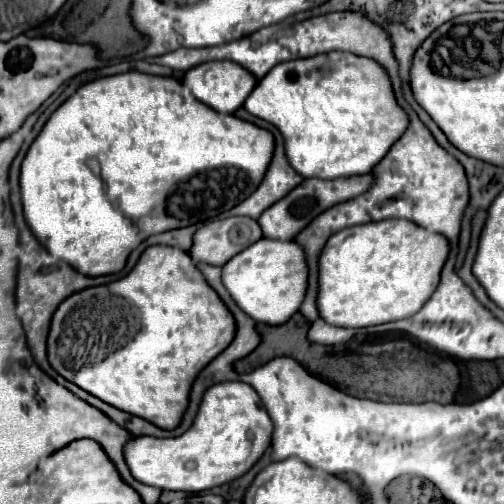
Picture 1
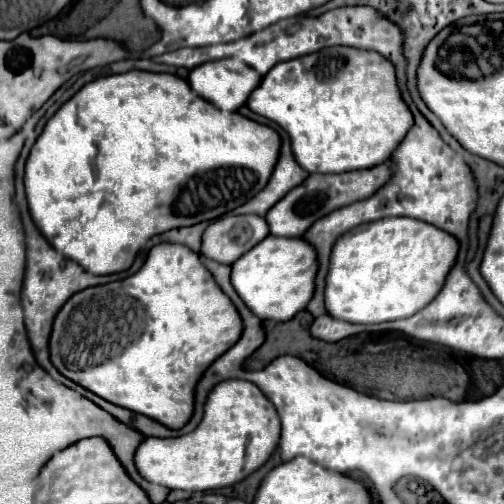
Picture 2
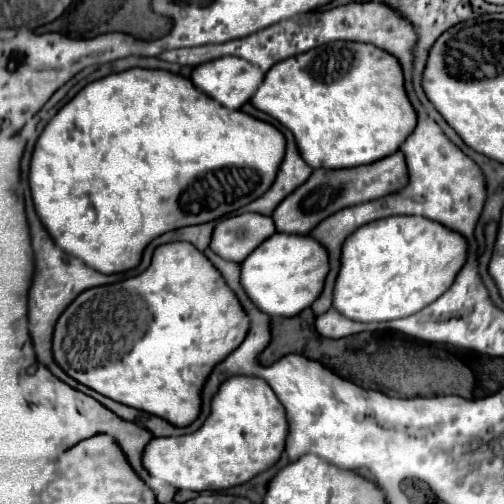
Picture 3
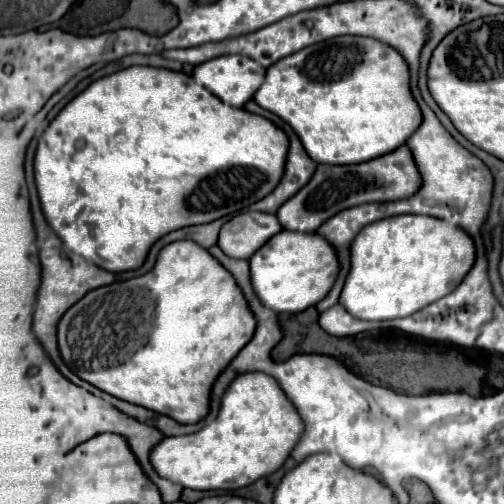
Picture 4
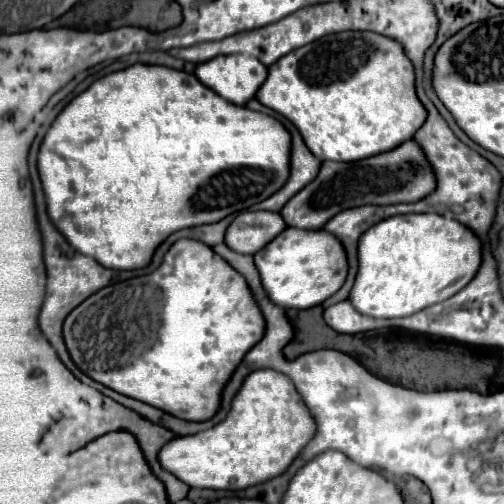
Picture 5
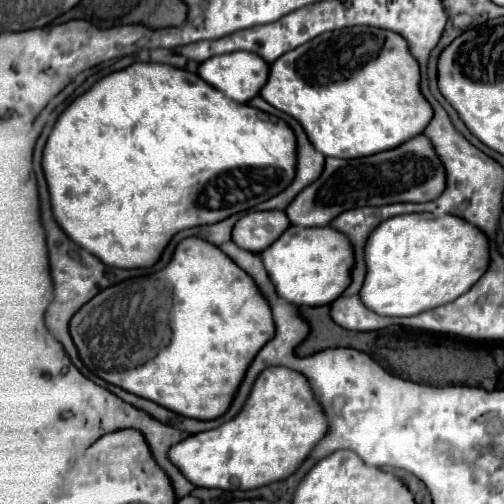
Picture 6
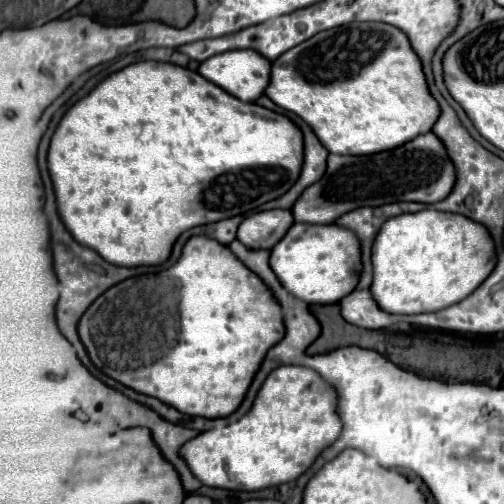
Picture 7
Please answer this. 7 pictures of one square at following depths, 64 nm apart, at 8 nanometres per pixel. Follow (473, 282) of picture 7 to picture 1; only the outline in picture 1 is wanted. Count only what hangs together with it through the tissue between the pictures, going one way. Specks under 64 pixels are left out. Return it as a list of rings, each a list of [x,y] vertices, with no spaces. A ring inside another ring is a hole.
[[[380,220],[336,232],[320,256],[320,316],[332,326],[364,328],[414,316],[432,296],[450,242],[410,220]]]

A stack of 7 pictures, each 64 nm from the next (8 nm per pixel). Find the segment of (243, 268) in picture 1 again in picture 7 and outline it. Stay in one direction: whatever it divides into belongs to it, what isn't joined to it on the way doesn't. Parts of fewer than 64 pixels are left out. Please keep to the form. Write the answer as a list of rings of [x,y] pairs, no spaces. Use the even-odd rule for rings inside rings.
[[[294,224],[272,248],[270,268],[292,296],[308,304],[336,304],[358,286],[362,274],[360,240],[338,224]]]

